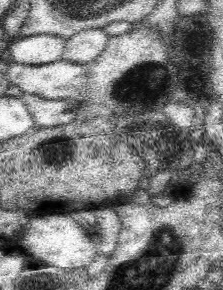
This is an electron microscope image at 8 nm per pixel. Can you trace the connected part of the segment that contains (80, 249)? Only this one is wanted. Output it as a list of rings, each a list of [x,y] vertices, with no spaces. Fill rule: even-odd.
[[[56,214],[52,218],[40,216],[40,220],[31,218],[28,224],[22,228],[22,232],[19,233],[16,240],[19,243],[19,250],[24,255],[30,255],[43,264],[61,270],[83,270],[97,255],[96,244],[90,238],[88,228],[78,225],[70,214]]]

